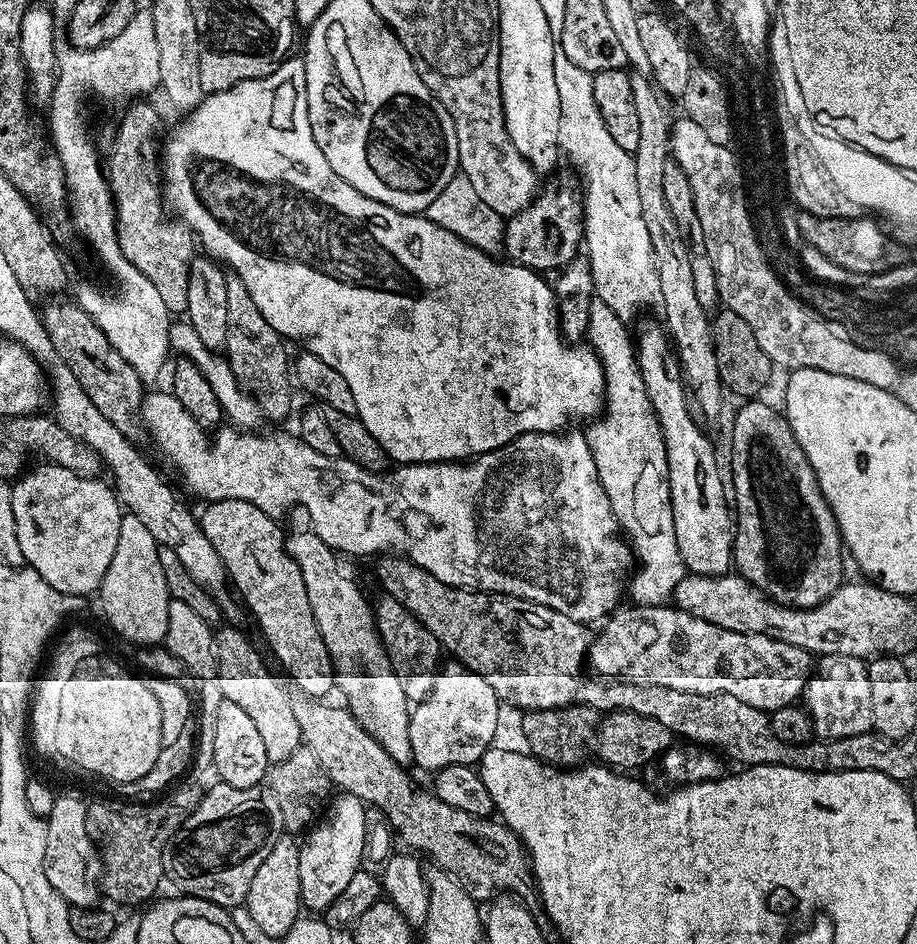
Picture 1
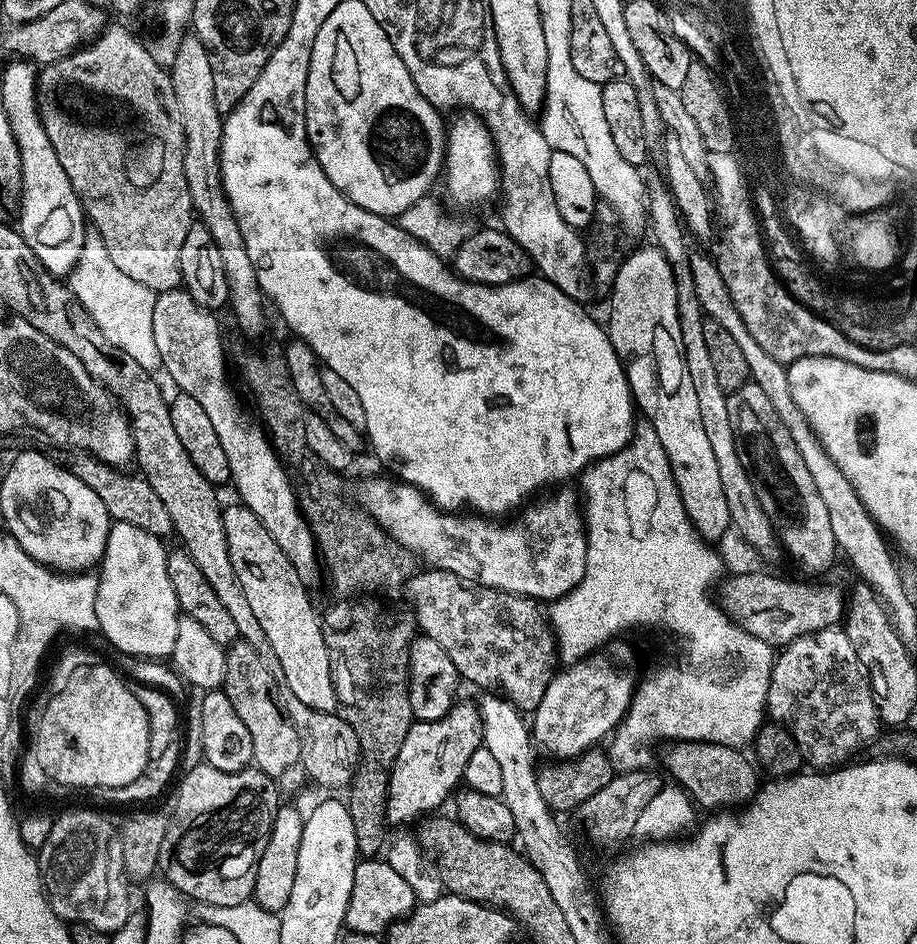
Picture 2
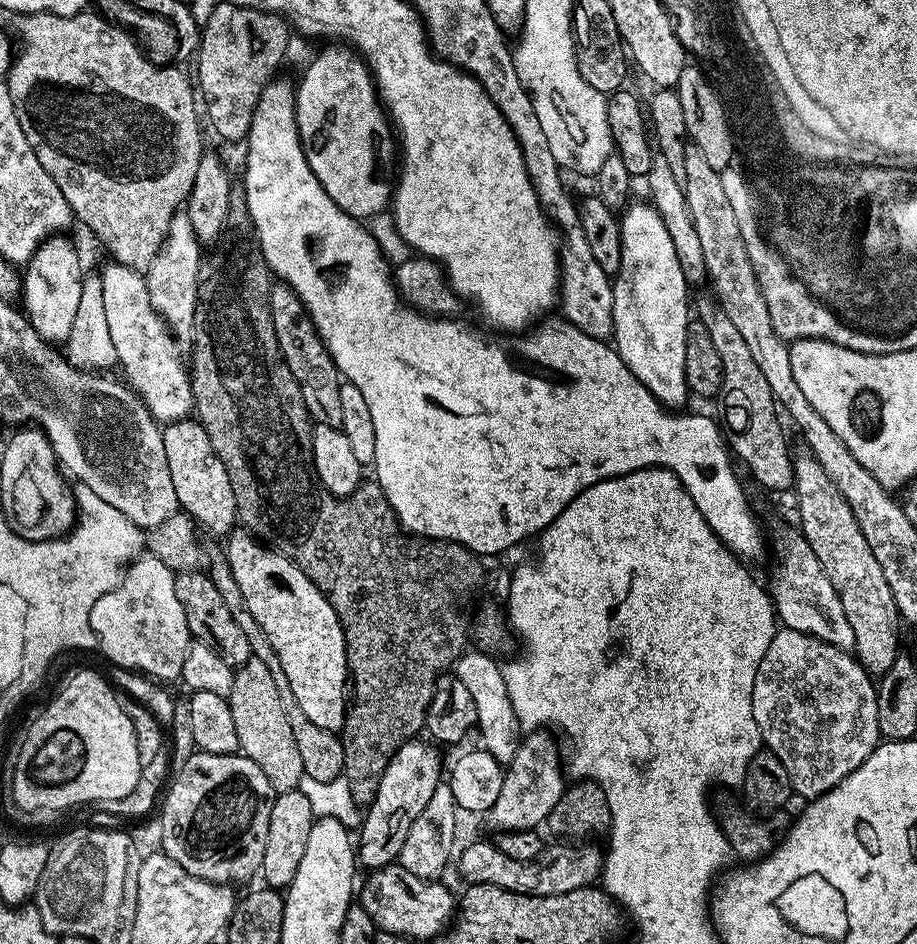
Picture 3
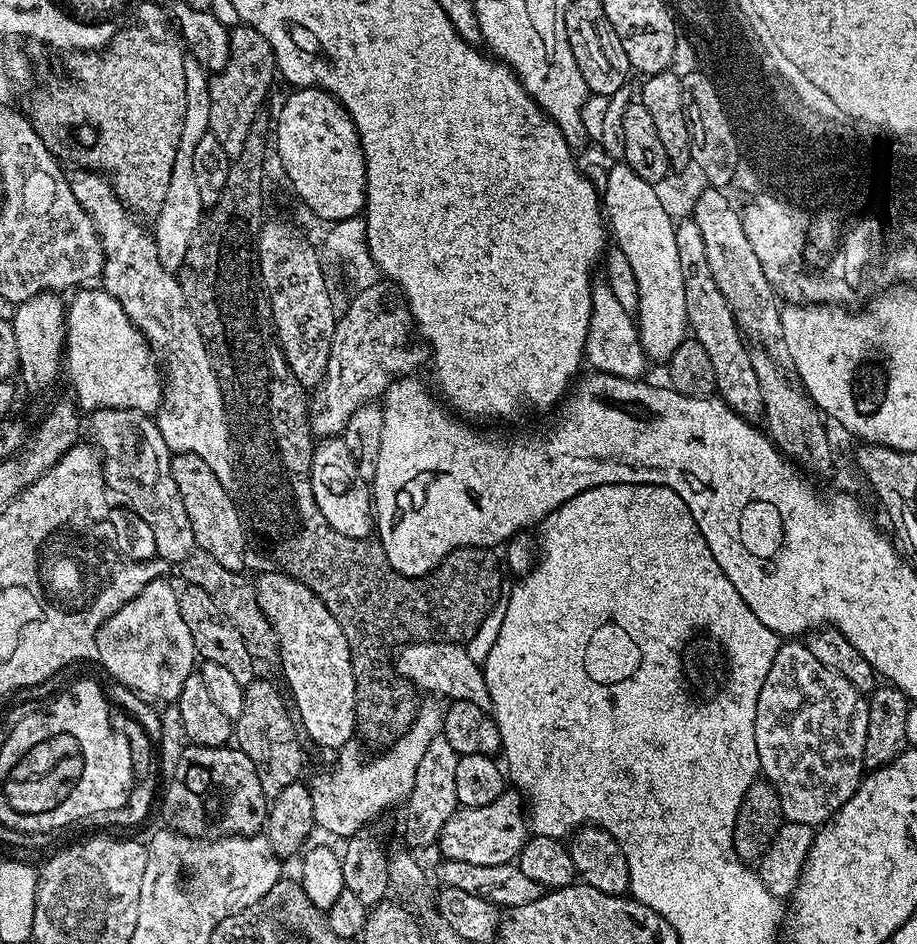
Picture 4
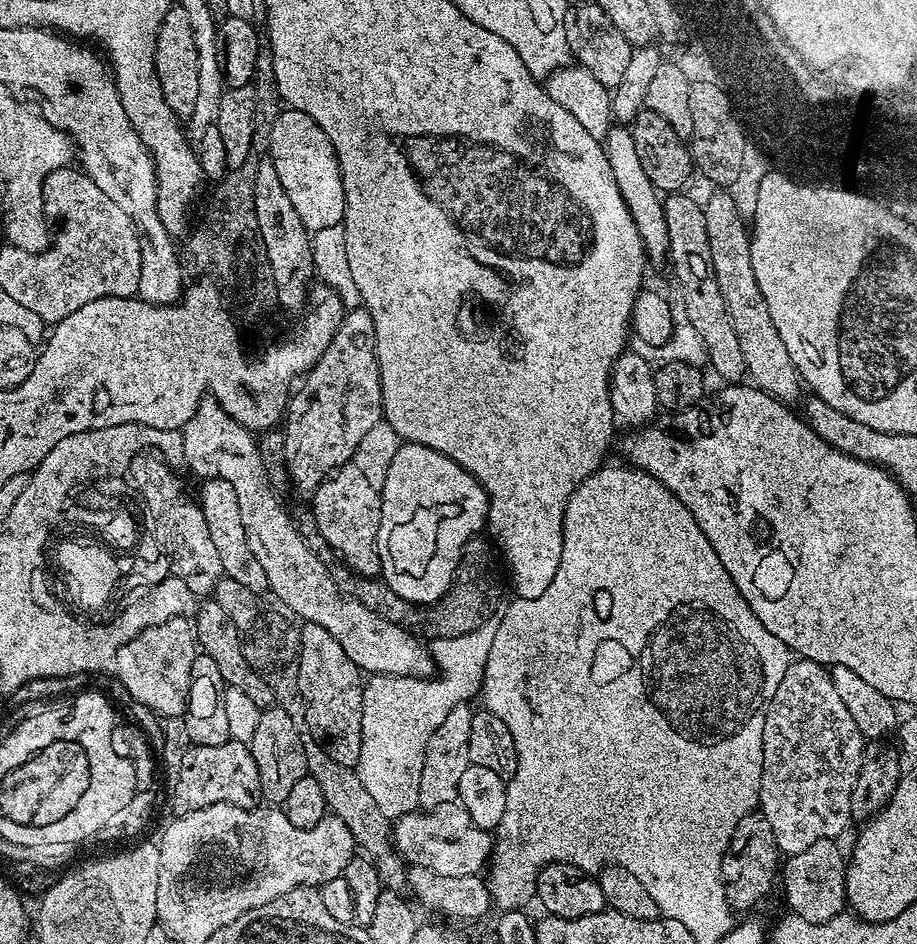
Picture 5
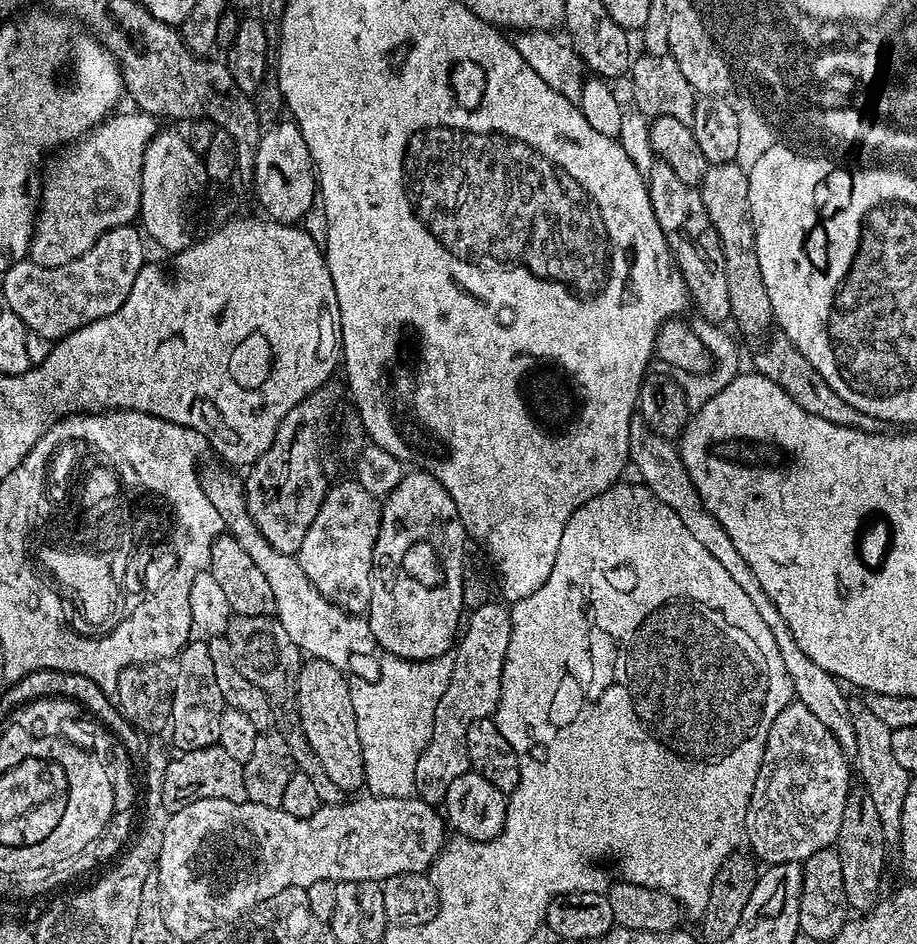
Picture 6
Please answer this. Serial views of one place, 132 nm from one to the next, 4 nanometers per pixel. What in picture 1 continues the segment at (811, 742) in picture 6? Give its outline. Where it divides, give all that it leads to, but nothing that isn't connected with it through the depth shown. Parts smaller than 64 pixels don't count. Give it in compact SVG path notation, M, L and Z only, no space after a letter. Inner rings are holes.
M859 656L823 657L804 685L802 700L812 719L816 736L821 740L850 738L850 734L872 731L874 710L870 706L868 665Z

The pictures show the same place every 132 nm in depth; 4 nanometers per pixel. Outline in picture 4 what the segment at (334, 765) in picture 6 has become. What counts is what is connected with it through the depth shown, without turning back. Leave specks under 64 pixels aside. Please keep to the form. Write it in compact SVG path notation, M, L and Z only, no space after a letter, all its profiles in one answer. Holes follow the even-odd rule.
M279 571L264 572L260 577L255 577L254 583L258 606L262 606L262 614L266 614L278 640L280 647L278 665L280 664L281 670L284 671L284 680L288 683L287 695L294 705L294 712L303 735L307 739L309 736L320 748L342 750L347 744L353 743L357 735L356 683L346 634L342 634L342 626L338 626L334 614L330 614L328 607L313 594L310 588L307 588L303 580L297 580L295 575L287 571Z

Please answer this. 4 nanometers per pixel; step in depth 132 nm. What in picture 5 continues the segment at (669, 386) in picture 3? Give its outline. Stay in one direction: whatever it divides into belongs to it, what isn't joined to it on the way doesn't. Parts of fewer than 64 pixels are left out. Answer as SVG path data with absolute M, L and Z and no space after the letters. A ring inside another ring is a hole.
M612 126L602 141L608 154L608 161L614 170L614 182L618 182L618 194L626 202L630 210L630 218L634 218L634 226L638 226L638 234L644 239L644 254L649 261L664 260L668 254L668 235L666 234L666 214L661 193L646 178L646 170L642 170L642 162L638 158L638 150L634 150L632 129L628 126Z

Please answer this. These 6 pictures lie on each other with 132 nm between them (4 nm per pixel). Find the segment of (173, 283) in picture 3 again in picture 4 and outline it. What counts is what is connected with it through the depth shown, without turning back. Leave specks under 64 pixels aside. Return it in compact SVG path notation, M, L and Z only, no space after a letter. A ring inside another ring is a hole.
M185 55L183 70L186 77L186 115L183 118L182 135L178 142L173 169L170 172L170 185L166 190L165 201L156 213L152 225L155 245L158 247L158 258L164 269L179 271L189 249L190 239L200 229L200 224L206 214L206 206L199 197L199 189L195 184L194 153L196 143L209 132L210 92L209 75L196 58Z

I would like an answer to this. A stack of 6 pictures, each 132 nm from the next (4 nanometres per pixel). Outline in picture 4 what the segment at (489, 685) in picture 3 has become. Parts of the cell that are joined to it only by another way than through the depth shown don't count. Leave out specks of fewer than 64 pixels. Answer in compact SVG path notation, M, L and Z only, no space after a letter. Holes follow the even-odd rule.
M421 640L419 644L405 644L395 653L394 667L396 675L407 680L421 693L456 692L452 694L459 694L463 699L474 702L485 710L491 709L492 699L486 686L484 669L474 662L474 658L470 658L468 649L463 643Z

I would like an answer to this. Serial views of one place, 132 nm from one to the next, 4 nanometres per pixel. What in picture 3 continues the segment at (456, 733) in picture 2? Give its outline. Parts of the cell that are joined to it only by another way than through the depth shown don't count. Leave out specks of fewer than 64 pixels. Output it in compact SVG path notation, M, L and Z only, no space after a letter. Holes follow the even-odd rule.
M420 738L406 741L394 758L390 758L386 774L382 774L382 782L378 782L378 794L363 813L358 829L358 860L363 867L365 864L365 869L385 868L399 861L402 842L406 842L414 818L422 814L426 802L430 802L434 790L442 783L441 749L435 743L423 744L422 741Z

